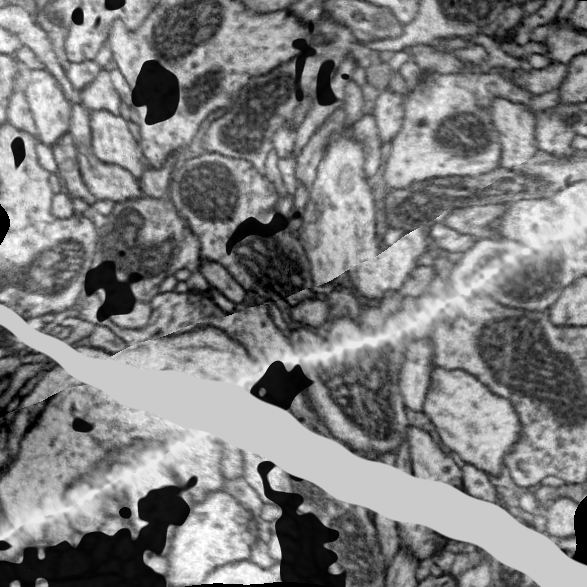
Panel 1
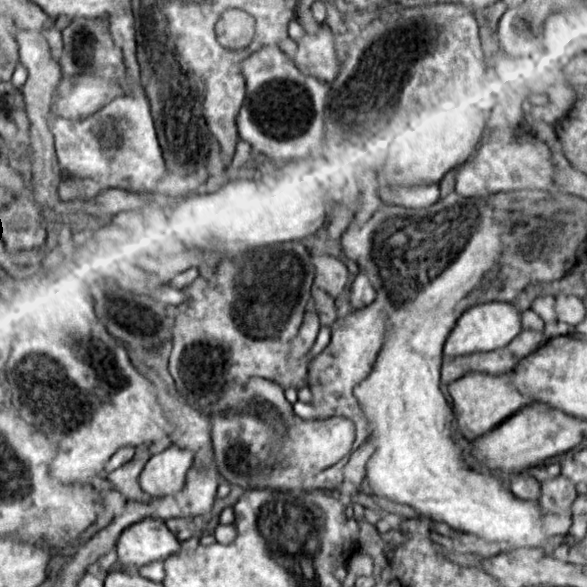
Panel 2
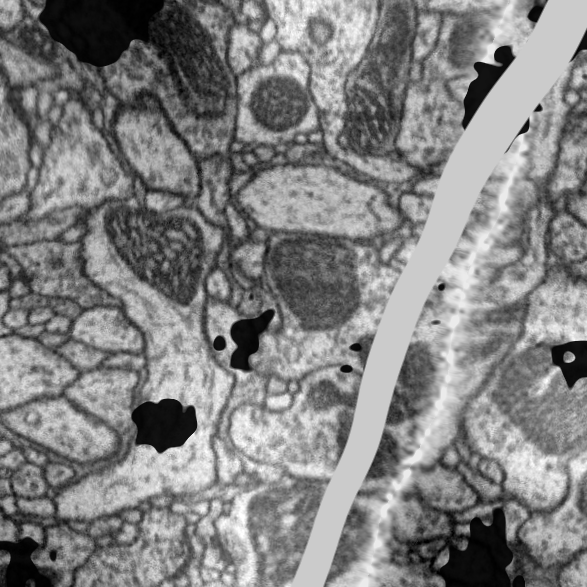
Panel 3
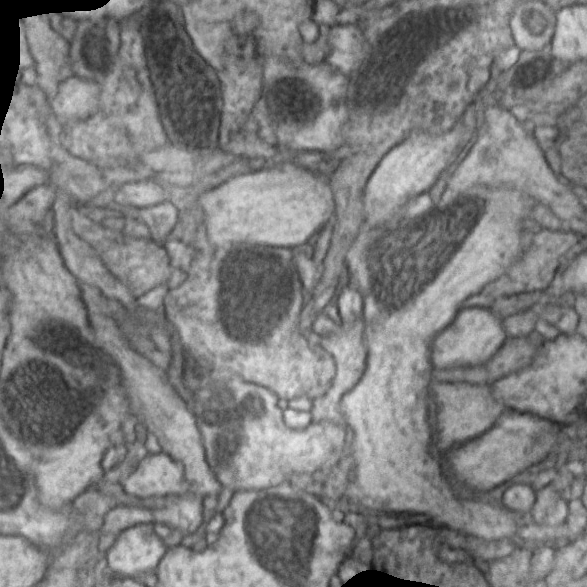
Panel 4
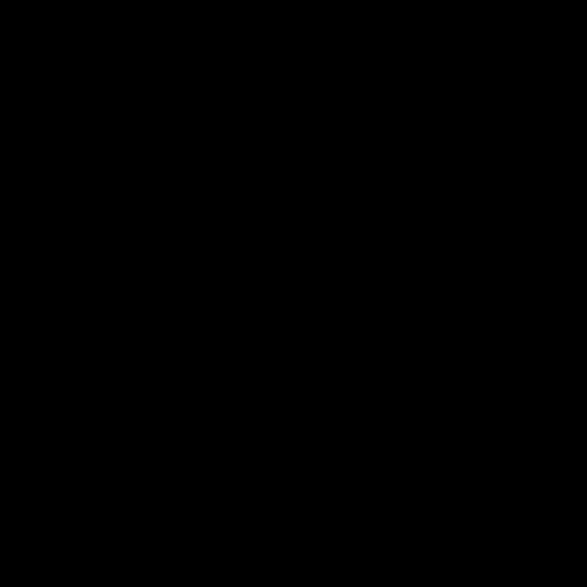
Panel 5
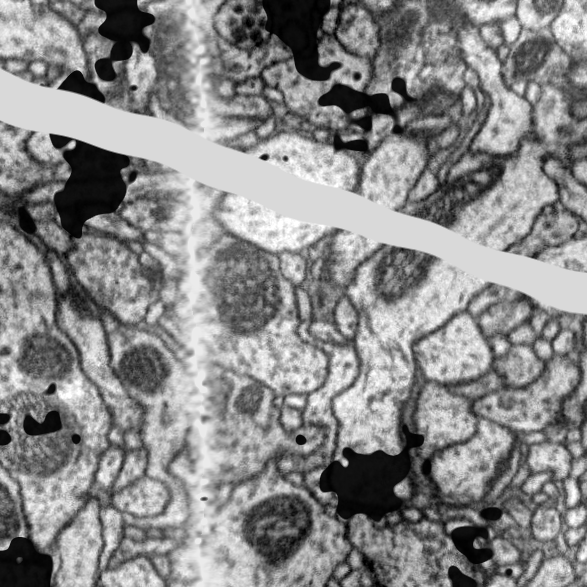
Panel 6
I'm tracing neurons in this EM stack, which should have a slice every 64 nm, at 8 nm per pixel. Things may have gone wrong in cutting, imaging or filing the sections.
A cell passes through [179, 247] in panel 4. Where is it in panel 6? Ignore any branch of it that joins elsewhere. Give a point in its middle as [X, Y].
[169, 268]

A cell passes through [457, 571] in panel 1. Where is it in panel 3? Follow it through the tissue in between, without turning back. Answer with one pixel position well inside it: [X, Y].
[28, 96]

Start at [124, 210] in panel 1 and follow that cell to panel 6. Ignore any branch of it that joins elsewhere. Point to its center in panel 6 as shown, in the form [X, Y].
[226, 420]

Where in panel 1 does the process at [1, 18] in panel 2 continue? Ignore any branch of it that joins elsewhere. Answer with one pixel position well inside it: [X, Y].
[564, 44]

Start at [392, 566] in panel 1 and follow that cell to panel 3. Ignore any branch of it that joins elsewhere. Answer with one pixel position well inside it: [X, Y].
[9, 211]

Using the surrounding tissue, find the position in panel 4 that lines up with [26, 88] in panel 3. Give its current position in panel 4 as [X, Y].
[551, 108]

